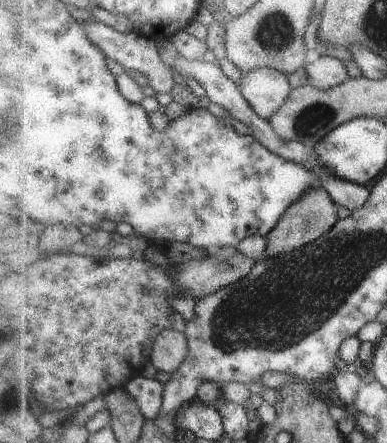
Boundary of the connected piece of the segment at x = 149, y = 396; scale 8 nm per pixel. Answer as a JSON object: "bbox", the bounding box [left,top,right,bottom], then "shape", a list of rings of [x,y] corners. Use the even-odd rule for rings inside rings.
{"bbox":[127,376,166,420],"shape":[[[137,376],[127,385],[127,391],[137,399],[147,420],[157,420],[164,402],[166,384],[153,378]]]}

